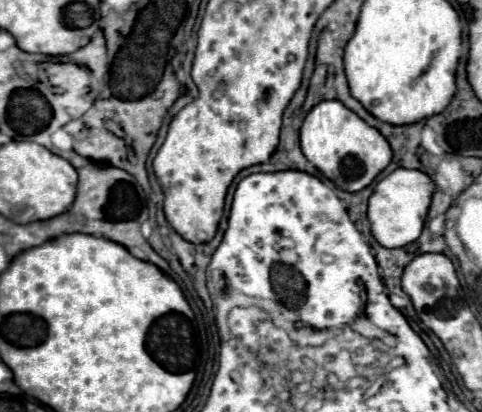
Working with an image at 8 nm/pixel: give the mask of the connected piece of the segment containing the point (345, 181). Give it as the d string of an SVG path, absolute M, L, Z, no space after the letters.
M322 101L310 109L300 129L300 145L306 159L316 165L324 177L336 187L352 193L368 187L392 161L388 141L340 101Z

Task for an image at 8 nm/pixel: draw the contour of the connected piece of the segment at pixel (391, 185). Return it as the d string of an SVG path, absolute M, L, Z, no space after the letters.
M396 169L388 177L384 177L376 187L368 201L368 219L372 225L372 235L386 249L404 247L416 241L424 229L424 221L428 215L430 199L434 193L434 181L416 169Z

